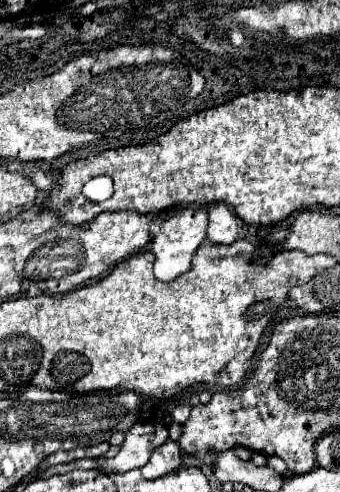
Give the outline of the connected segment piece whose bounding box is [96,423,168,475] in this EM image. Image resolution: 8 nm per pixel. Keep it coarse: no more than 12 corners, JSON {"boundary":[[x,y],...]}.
{"boundary":[[136,423],[116,453],[98,457],[106,475],[144,467],[168,439],[162,425]]}

